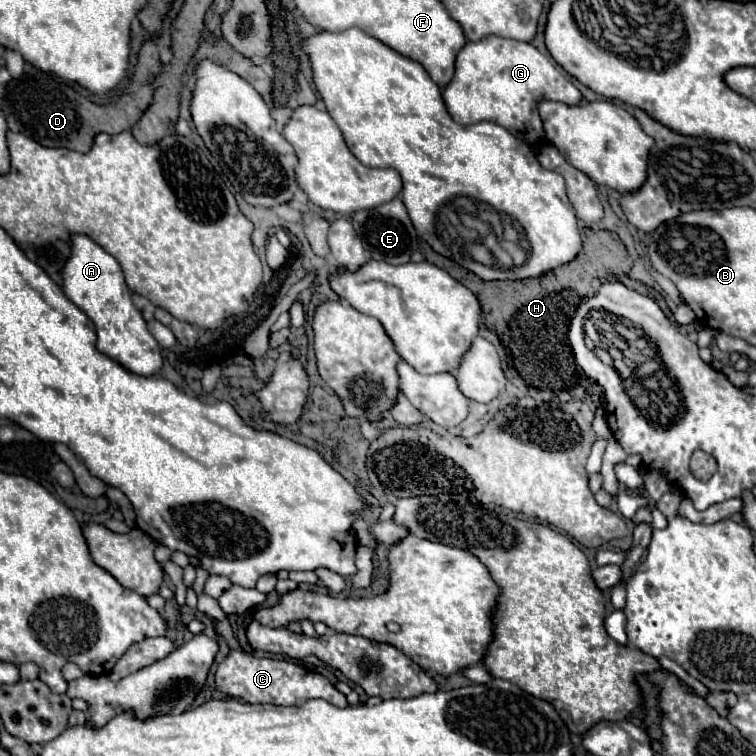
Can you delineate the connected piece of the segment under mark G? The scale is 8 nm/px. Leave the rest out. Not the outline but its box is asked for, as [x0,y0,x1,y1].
[442,36,582,144]

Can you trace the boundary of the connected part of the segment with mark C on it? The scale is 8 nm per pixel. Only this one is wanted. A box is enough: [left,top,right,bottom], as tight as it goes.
[216,650,344,708]

